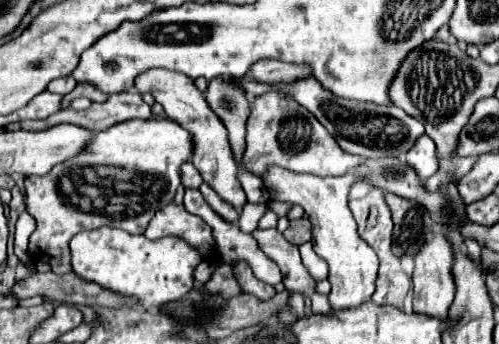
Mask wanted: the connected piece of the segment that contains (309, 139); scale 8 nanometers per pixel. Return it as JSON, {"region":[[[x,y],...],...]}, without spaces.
{"region":[[[269,92],[255,100],[255,106],[247,120],[245,144],[247,148],[243,152],[241,166],[255,176],[261,176],[271,164],[277,164],[291,172],[315,176],[343,176],[349,170],[357,170],[361,164],[359,156],[353,156],[339,148],[333,136],[329,136],[329,132],[315,116],[311,116],[311,112],[277,92]]]}

